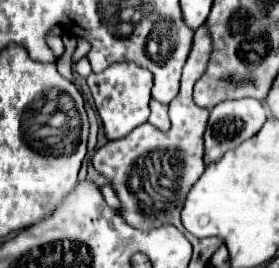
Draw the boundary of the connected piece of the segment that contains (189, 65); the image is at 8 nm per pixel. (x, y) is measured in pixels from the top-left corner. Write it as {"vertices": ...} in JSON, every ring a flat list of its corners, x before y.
{"vertices":[[201,26,195,32,191,54,183,66,181,90,175,96,175,100,169,104,171,128,167,134,141,134,141,126,139,126,129,136,107,142,93,154,91,162,95,170,109,178,113,190,123,202,125,208,125,212,121,212,123,218,171,218,171,224,175,224,181,232,185,230,179,220,179,212,183,208,187,192,205,170,203,132,209,118,209,110,199,108,193,102,191,92,197,78,205,72,209,52,211,52,211,38,205,26]]}

